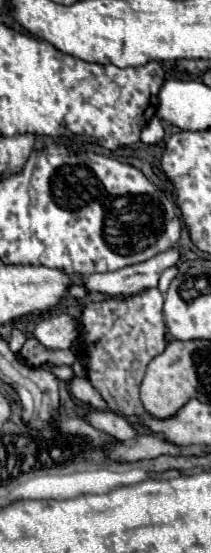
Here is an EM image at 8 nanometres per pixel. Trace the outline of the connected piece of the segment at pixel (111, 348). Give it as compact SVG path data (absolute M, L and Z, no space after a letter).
M148 289L132 297L88 303L76 319L78 339L82 339L82 357L86 359L86 377L108 401L110 411L124 417L142 417L146 413L140 401L140 383L148 363L164 353L168 345L162 305L162 293Z

